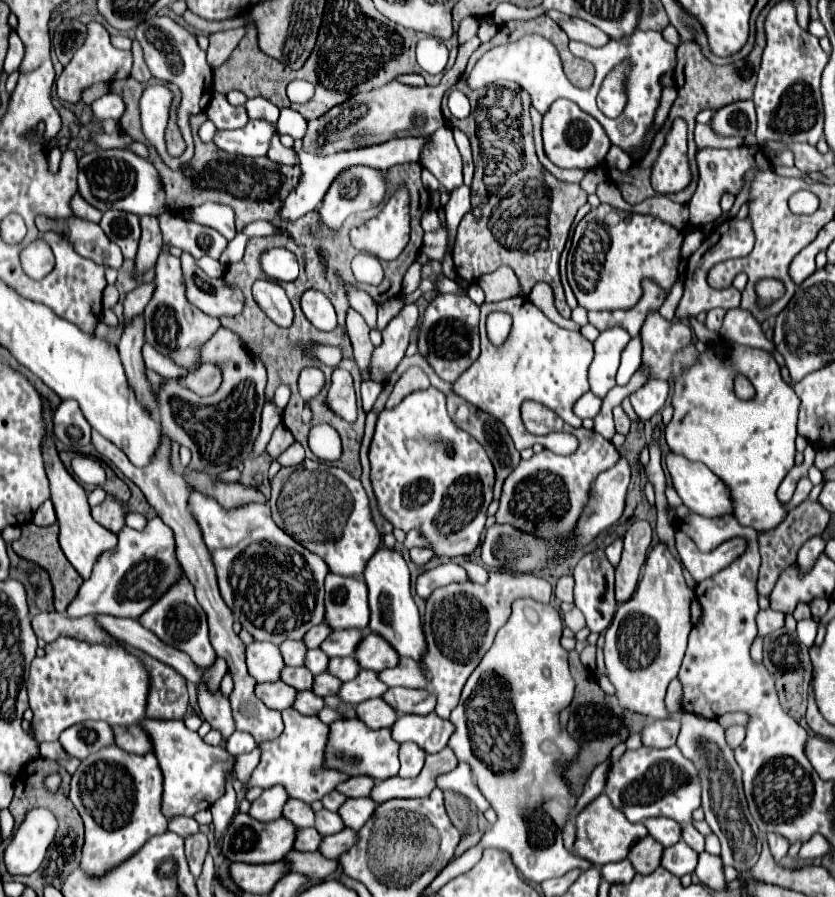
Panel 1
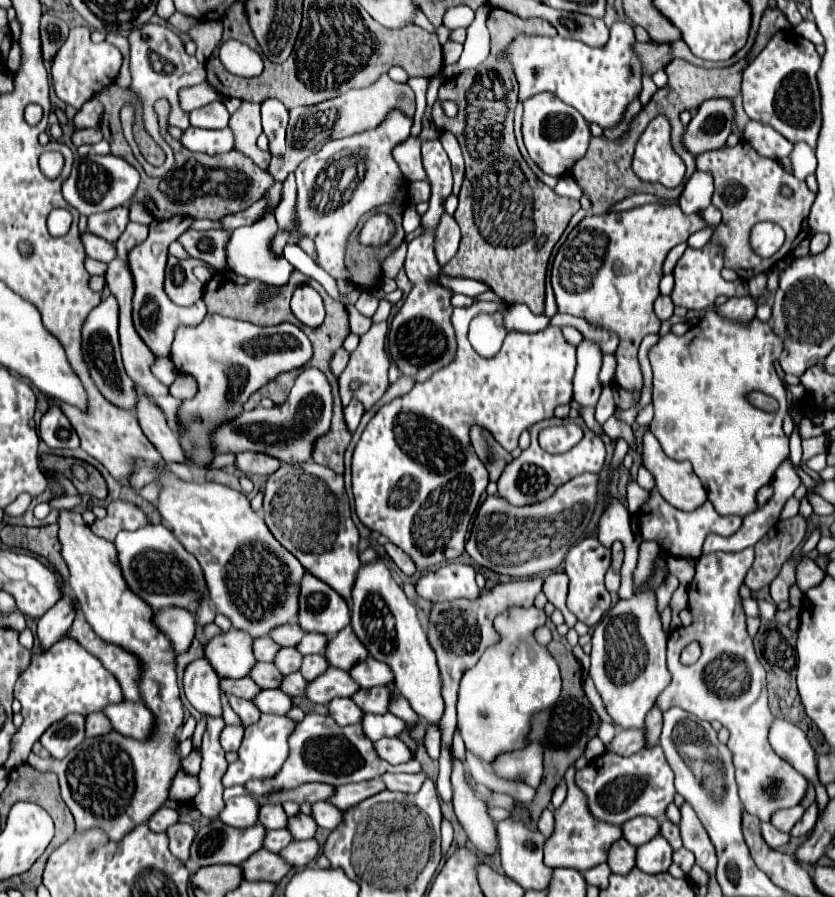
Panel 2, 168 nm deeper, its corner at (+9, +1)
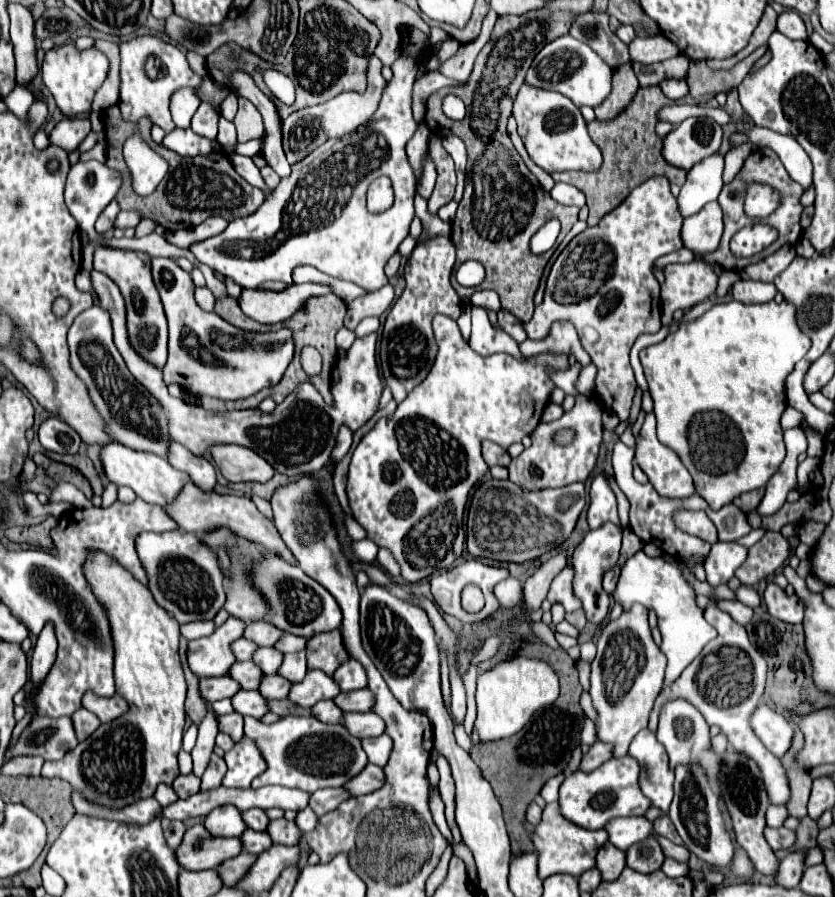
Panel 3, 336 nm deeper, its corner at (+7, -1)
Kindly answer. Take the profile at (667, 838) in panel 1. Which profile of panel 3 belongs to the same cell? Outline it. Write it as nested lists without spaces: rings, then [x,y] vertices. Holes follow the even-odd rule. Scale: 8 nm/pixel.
[[[643,816],[618,817],[609,820],[603,830],[609,834],[609,842],[615,848],[627,850],[631,844],[645,840],[651,834],[653,826]]]

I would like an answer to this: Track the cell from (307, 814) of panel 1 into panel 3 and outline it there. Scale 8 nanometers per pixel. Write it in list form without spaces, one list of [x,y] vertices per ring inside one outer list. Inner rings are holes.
[[[251,808],[251,810],[241,812],[241,818],[245,820],[247,828],[253,828],[253,830],[265,830],[265,824],[269,822],[265,812],[259,810],[259,808]]]

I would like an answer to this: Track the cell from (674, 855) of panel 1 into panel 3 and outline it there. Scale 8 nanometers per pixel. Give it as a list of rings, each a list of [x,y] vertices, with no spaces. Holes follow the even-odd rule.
[[[653,836],[633,844],[625,852],[625,864],[631,870],[643,872],[643,874],[649,874],[649,872],[655,872],[657,868],[661,868],[663,860],[665,860],[665,856],[663,856],[663,852],[661,852],[661,848]]]

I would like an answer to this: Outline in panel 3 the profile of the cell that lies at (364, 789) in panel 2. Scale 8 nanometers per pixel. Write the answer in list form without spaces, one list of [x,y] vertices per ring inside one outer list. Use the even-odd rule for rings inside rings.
[[[325,788],[325,790],[317,790],[309,796],[309,808],[317,814],[323,816],[325,812],[335,810],[341,802],[345,802],[347,798],[351,798],[349,792],[345,792],[343,788]]]

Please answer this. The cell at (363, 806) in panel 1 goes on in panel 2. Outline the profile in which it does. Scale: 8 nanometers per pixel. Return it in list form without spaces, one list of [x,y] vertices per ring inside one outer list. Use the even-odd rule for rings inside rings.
[[[315,802],[311,816],[319,824],[319,828],[327,830],[335,830],[343,822],[343,810],[339,810],[331,802]]]

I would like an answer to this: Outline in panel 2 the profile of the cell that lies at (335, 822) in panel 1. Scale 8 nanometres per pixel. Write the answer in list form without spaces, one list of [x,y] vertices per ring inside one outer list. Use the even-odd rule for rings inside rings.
[[[297,814],[293,818],[289,818],[289,826],[291,834],[295,834],[295,840],[307,840],[307,838],[313,838],[315,832],[317,832],[317,822],[307,816],[307,814]]]

